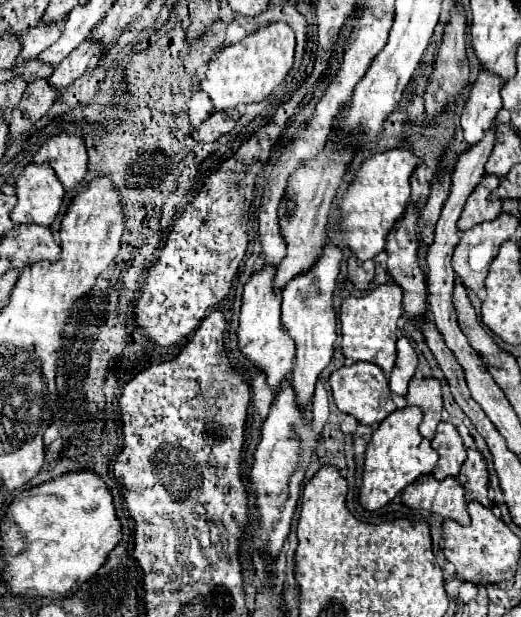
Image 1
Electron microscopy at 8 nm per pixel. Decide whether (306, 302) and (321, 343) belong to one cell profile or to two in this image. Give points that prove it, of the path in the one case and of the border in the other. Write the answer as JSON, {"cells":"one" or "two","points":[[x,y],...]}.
{"cells":"one","points":[[321,320]]}

